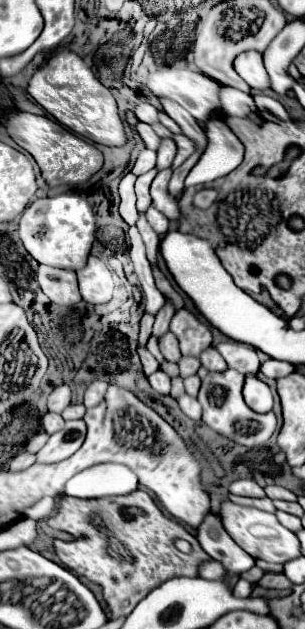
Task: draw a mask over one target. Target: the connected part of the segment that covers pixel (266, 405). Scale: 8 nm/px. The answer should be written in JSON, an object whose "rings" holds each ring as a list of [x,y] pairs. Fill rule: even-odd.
{"rings":[[[246,375],[246,383],[244,383],[244,401],[250,409],[254,409],[256,413],[264,413],[264,411],[272,411],[272,391],[270,387],[260,381],[256,375]]]}

